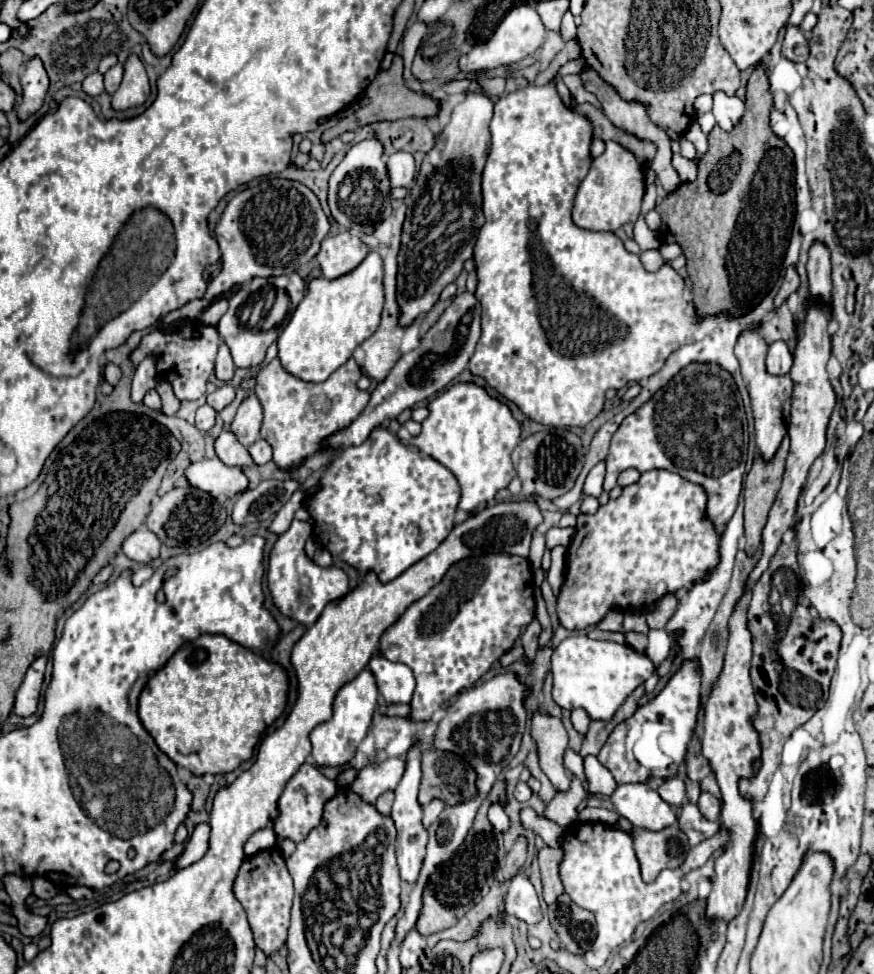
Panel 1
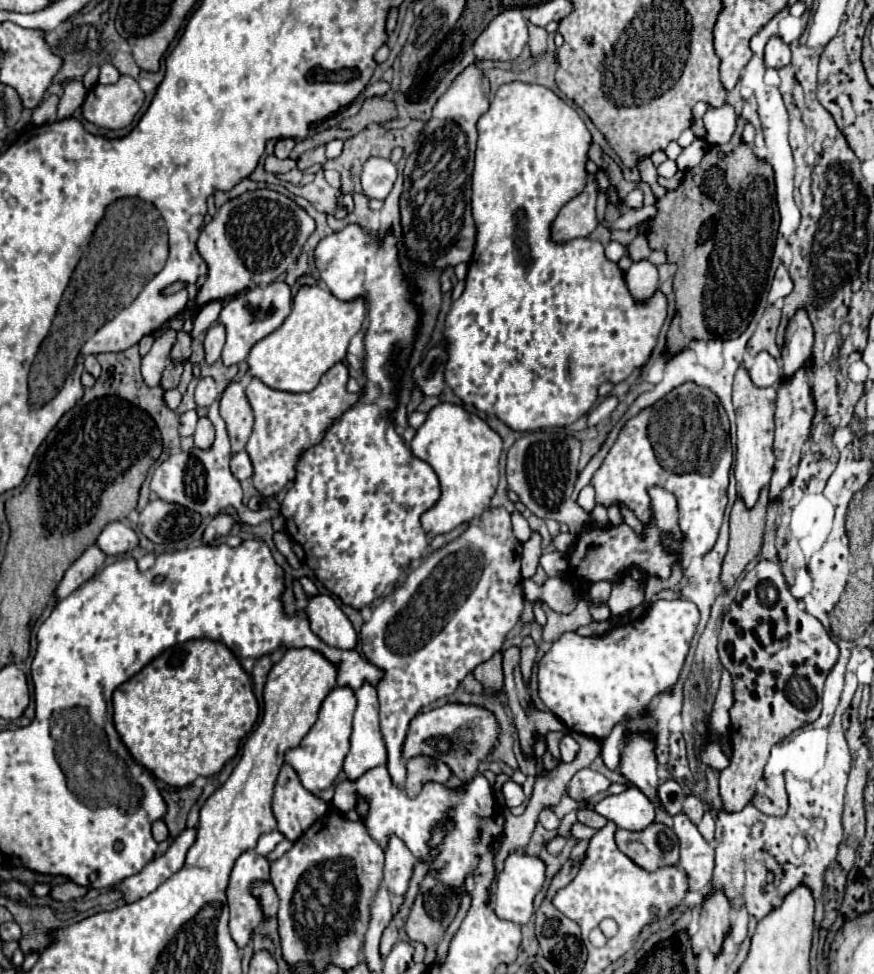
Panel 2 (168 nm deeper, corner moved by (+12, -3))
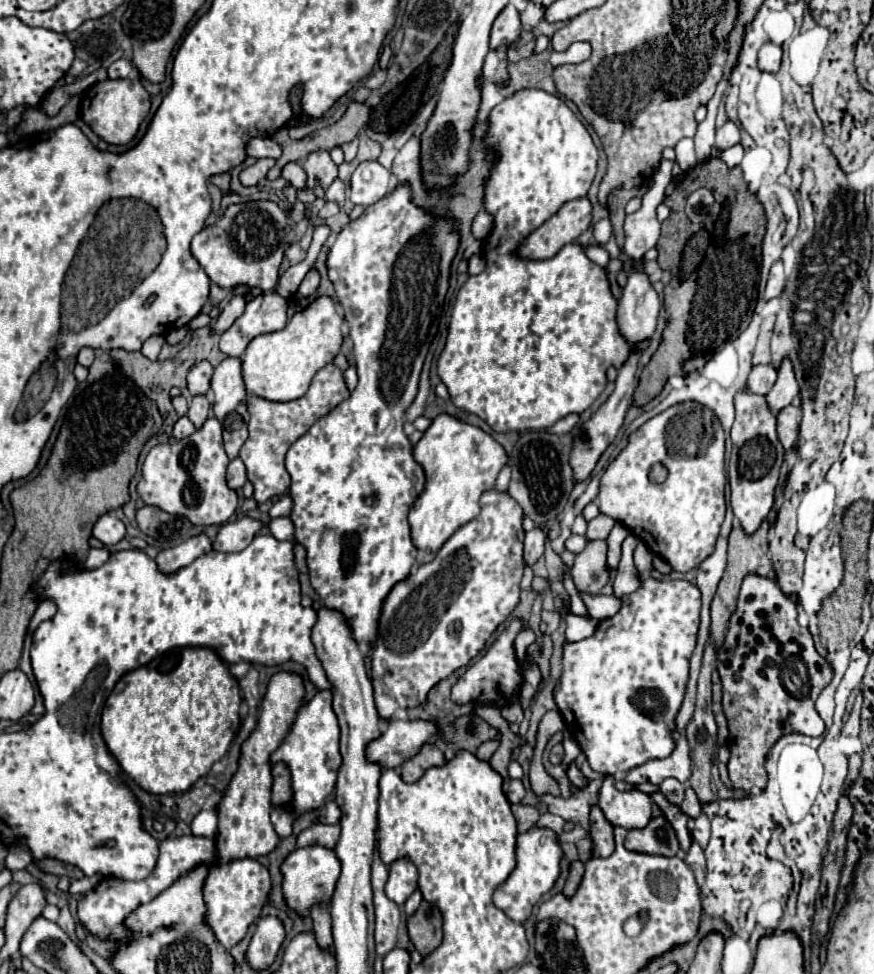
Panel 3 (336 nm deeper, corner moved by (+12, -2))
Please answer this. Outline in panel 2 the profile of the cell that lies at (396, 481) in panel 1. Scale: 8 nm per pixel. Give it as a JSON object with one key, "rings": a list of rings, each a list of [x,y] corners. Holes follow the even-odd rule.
{"rings":[[[350,224],[342,232],[334,232],[322,238],[314,250],[314,264],[320,280],[328,290],[340,300],[354,300],[358,296],[370,302],[368,328],[366,328],[366,360],[364,374],[368,378],[366,392],[336,424],[330,426],[324,440],[312,446],[296,468],[296,484],[288,490],[282,502],[282,516],[286,518],[288,536],[302,544],[306,552],[306,564],[314,574],[326,584],[326,588],[342,598],[342,602],[362,608],[372,600],[380,598],[388,586],[396,584],[414,564],[420,560],[428,536],[420,526],[420,516],[436,506],[440,500],[440,482],[436,472],[420,458],[416,458],[394,432],[394,422],[388,412],[394,408],[394,390],[400,380],[408,354],[412,352],[412,340],[416,334],[418,312],[410,304],[410,290],[400,274],[400,264],[396,258],[396,238],[390,234],[380,246],[370,238],[360,226]]]}

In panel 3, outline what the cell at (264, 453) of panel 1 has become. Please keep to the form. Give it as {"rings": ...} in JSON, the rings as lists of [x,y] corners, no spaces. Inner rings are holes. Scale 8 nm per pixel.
{"rings":[[[240,457],[230,461],[228,473],[226,473],[226,481],[228,481],[228,487],[234,489],[234,491],[238,491],[246,483],[246,467],[244,467]]]}

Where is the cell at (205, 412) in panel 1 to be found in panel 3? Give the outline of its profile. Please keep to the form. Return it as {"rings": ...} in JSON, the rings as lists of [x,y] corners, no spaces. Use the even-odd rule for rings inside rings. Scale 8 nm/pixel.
{"rings":[[[180,417],[176,423],[174,423],[174,429],[172,429],[172,437],[174,439],[184,439],[188,435],[192,435],[196,431],[196,427],[192,425],[192,421],[188,417]]]}

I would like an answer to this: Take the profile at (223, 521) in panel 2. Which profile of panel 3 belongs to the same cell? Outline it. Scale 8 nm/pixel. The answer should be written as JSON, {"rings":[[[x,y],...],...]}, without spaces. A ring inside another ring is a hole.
{"rings":[[[202,533],[196,537],[190,537],[188,541],[172,547],[172,549],[164,549],[156,555],[156,563],[160,573],[176,573],[178,569],[190,565],[194,559],[198,559],[200,555],[212,551],[212,541]]]}

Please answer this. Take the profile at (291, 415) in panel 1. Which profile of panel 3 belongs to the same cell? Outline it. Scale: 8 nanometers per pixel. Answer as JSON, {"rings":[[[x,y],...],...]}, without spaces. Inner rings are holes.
{"rings":[[[328,363],[314,375],[314,381],[310,383],[308,393],[296,401],[274,403],[260,397],[248,397],[248,413],[250,413],[248,439],[240,449],[240,459],[246,465],[248,479],[254,485],[254,499],[258,503],[264,503],[274,495],[284,495],[288,491],[290,475],[284,467],[284,457],[290,445],[296,439],[300,439],[312,427],[312,423],[316,423],[320,417],[330,413],[348,395],[350,391],[342,379],[342,371],[334,363]]]}

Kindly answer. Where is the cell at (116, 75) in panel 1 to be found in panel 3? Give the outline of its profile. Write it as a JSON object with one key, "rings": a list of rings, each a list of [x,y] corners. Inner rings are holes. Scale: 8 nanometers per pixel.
{"rings":[[[118,59],[108,67],[108,79],[126,79],[130,77],[132,63],[128,59]]]}

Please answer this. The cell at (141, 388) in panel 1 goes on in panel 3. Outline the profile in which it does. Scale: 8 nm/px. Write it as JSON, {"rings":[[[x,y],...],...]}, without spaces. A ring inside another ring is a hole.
{"rings":[[[152,335],[152,337],[148,337],[148,341],[144,341],[144,345],[142,345],[142,353],[144,353],[148,359],[156,361],[162,343],[164,343],[164,337],[162,337],[162,335]]]}

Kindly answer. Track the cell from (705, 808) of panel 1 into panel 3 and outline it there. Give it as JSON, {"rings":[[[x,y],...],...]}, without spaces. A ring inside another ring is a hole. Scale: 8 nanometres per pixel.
{"rings":[[[692,787],[686,789],[686,797],[684,797],[680,809],[682,809],[688,817],[694,817],[694,819],[702,813],[702,805],[700,805],[700,801],[698,801],[698,797],[696,797],[696,793],[694,793]]]}

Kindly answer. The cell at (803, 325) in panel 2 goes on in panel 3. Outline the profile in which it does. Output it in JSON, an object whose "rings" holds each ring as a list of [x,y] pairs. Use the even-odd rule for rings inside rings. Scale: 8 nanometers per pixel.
{"rings":[[[784,361],[778,371],[778,381],[772,391],[766,395],[766,403],[774,415],[780,413],[786,405],[790,405],[798,397],[798,381],[794,377],[794,369],[790,361]]]}

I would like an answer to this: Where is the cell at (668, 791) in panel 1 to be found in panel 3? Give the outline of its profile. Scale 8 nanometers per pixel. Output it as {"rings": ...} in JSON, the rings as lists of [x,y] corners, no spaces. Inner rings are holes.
{"rings":[[[664,779],[660,783],[660,793],[672,803],[672,805],[680,805],[684,799],[684,785],[676,779]]]}

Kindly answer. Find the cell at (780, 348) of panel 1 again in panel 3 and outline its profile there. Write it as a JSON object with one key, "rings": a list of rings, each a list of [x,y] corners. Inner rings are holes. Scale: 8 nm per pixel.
{"rings":[[[756,365],[748,377],[748,391],[766,395],[776,381],[776,369],[772,365]]]}

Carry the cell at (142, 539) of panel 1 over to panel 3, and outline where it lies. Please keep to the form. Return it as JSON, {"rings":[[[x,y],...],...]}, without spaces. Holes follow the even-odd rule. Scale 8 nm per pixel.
{"rings":[[[104,513],[94,523],[92,535],[96,539],[100,539],[104,545],[116,545],[120,539],[126,537],[126,527],[124,527],[124,523],[120,519],[116,519],[116,515]]]}

